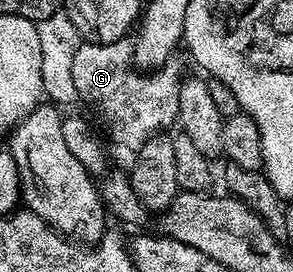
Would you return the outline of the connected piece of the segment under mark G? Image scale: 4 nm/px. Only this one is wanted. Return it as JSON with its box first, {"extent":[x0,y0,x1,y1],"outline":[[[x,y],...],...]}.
{"extent":[74,38,182,153],"outline":[[[127,38],[119,39],[116,43],[81,42],[80,48],[74,53],[74,89],[81,100],[85,99],[94,110],[100,114],[104,127],[108,130],[107,138],[125,147],[129,153],[135,153],[148,139],[159,136],[163,127],[177,122],[178,93],[182,82],[182,74],[169,61],[163,67],[143,72],[137,69],[132,61],[132,43]]]}

